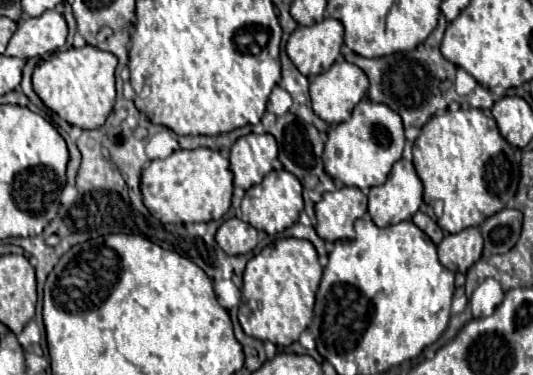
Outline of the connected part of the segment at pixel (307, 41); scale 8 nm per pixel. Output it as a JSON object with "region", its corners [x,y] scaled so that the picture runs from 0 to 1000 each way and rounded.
{"region":[[[608,48],[589,69],[559,69],[537,117],[552,176],[578,208],[615,187],[638,149],[645,69],[630,48]]]}

